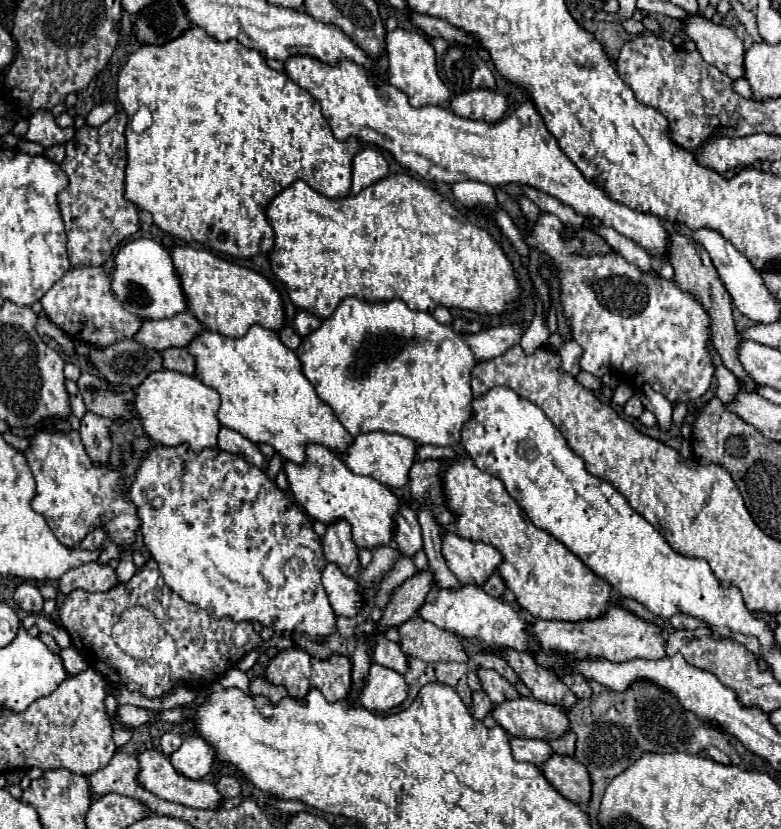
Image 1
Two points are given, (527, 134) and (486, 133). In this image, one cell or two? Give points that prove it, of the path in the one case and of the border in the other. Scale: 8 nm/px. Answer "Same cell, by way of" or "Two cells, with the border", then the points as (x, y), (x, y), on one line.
Same cell, by way of (524, 139)

